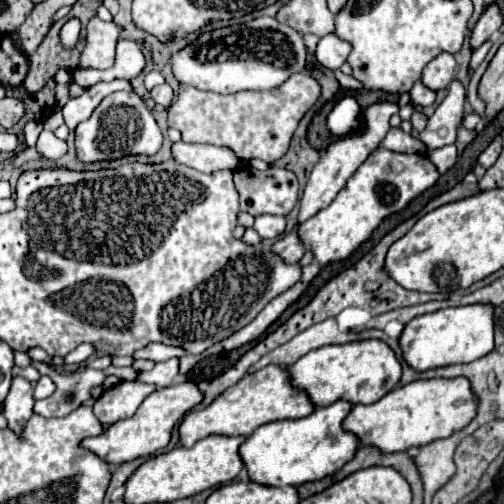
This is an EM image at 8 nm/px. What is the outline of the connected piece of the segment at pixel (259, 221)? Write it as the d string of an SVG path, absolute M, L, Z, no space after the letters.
M272 214L256 216L256 222L254 222L254 230L266 240L278 238L284 232L284 226L286 226L284 218L282 216L272 216Z

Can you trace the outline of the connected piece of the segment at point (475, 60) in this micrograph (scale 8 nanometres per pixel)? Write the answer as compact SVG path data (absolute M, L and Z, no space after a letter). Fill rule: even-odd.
M488 40L488 42L484 42L478 50L474 50L474 52L472 52L472 58L470 58L470 64L468 64L468 70L470 70L470 72L474 72L474 70L478 68L478 64L486 58L486 54L488 54L490 46L492 46L492 42Z

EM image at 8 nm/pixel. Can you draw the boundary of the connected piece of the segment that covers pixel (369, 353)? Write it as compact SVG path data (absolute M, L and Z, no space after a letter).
M360 340L342 346L322 346L288 368L290 384L308 394L314 406L330 406L336 400L350 404L372 404L386 396L402 376L400 362L394 352L380 340Z

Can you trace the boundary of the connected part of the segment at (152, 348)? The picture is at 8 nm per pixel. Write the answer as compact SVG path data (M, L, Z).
M150 342L146 348L140 348L134 352L134 358L148 358L148 360L154 360L154 362L164 362L164 360L170 360L170 358L182 358L186 356L188 352L184 348L178 348L178 346L166 346L166 344L158 344L158 342Z

